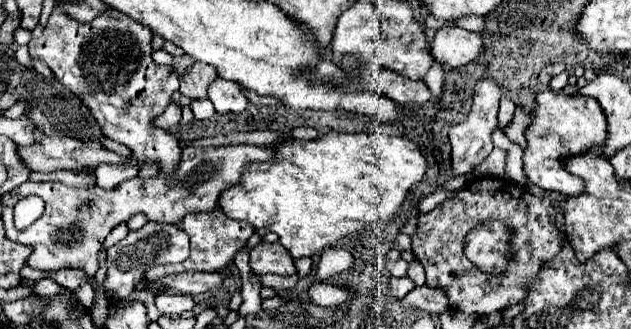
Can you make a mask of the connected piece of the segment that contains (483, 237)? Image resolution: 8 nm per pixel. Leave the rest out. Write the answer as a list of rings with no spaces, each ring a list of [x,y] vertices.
[[[487,220],[477,224],[465,238],[465,256],[481,272],[499,276],[509,264],[511,228],[501,220]]]

